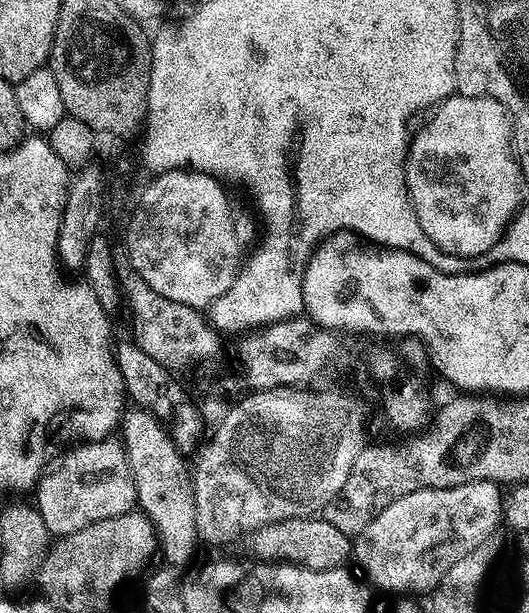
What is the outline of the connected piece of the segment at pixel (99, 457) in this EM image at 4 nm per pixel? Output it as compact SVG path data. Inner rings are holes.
M112 436L105 438L102 442L84 442L65 449L55 459L54 465L40 475L40 480L34 487L35 494L36 510L46 522L46 528L52 536L77 533L86 529L87 526L98 524L100 520L110 520L116 516L128 514L137 505L134 476L127 462L127 453L123 445Z

